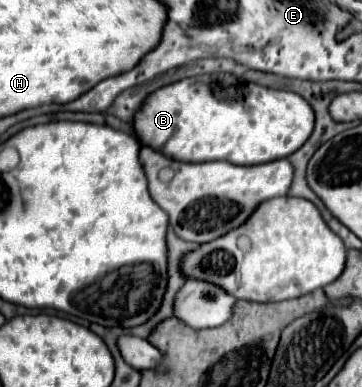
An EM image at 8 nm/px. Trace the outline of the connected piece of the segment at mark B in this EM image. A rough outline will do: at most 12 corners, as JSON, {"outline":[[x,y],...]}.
{"outline":[[199,75],[151,93],[143,145],[179,161],[295,153],[315,113],[285,89]]}

